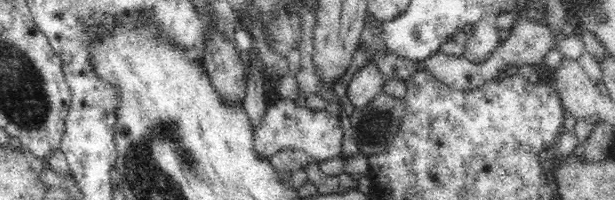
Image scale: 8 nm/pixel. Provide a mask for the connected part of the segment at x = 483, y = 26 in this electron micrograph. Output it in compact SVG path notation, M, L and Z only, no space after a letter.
M480 21L473 25L474 33L468 37L466 51L463 57L474 63L482 63L494 53L500 42L496 26L490 25L488 21Z

